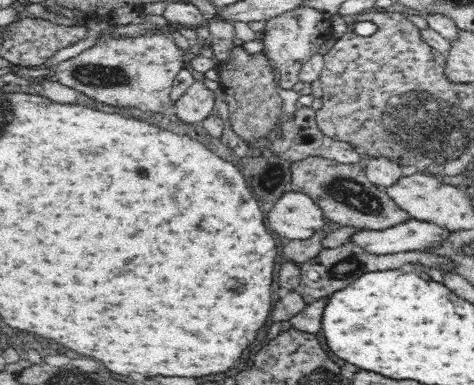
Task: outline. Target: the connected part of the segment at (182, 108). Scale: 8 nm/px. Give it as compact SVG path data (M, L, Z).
M193 80L193 84L174 102L174 106L176 115L183 122L202 122L212 114L213 86L201 80Z

